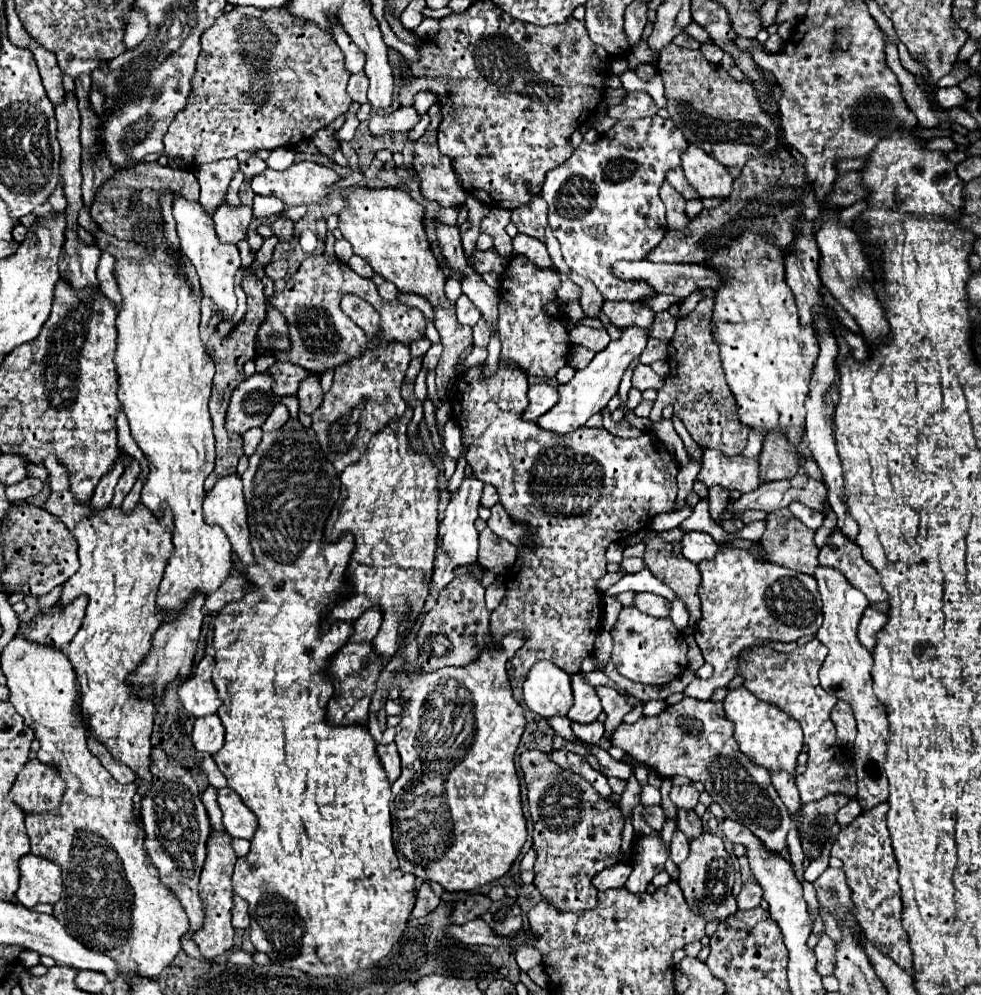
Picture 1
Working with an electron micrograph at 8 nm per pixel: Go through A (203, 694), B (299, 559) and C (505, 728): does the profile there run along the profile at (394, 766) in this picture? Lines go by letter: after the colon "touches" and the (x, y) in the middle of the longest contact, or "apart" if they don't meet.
A: apart
B: touches (382, 765)
C: touches (400, 761)

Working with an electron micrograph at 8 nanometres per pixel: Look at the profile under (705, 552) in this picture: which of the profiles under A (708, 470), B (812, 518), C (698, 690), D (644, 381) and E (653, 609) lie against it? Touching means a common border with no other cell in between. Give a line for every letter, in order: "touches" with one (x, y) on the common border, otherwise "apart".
A: apart
B: apart
C: touches (709, 559)
D: apart
E: apart

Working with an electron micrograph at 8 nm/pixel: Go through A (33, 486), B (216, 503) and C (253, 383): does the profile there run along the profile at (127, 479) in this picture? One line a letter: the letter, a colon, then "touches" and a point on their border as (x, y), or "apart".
A: apart
B: apart
C: apart

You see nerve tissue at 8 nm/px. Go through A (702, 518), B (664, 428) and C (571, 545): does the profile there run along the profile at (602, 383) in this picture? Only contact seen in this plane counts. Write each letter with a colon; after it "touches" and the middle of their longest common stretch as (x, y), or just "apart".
A: apart
B: apart
C: touches (554, 431)

